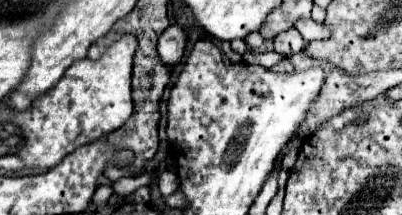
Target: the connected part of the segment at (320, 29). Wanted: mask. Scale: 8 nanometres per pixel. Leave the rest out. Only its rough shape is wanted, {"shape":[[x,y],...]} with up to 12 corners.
{"shape":[[310,18],[294,26],[306,42],[324,40],[328,36],[324,24]]}

